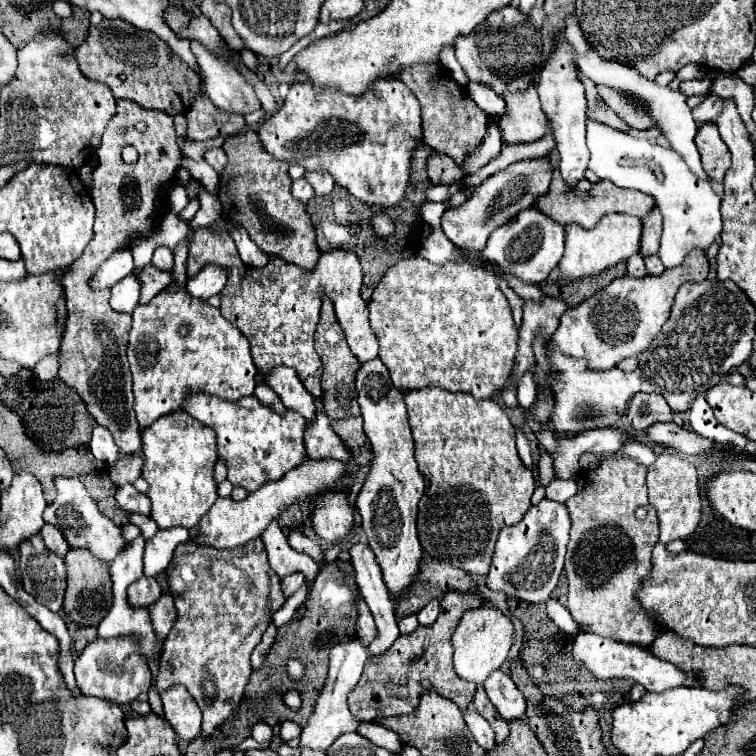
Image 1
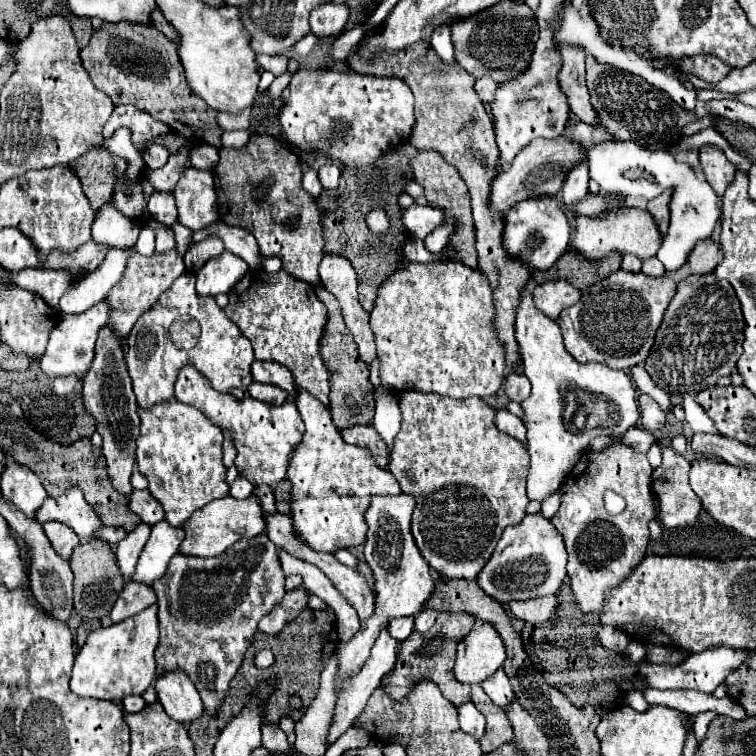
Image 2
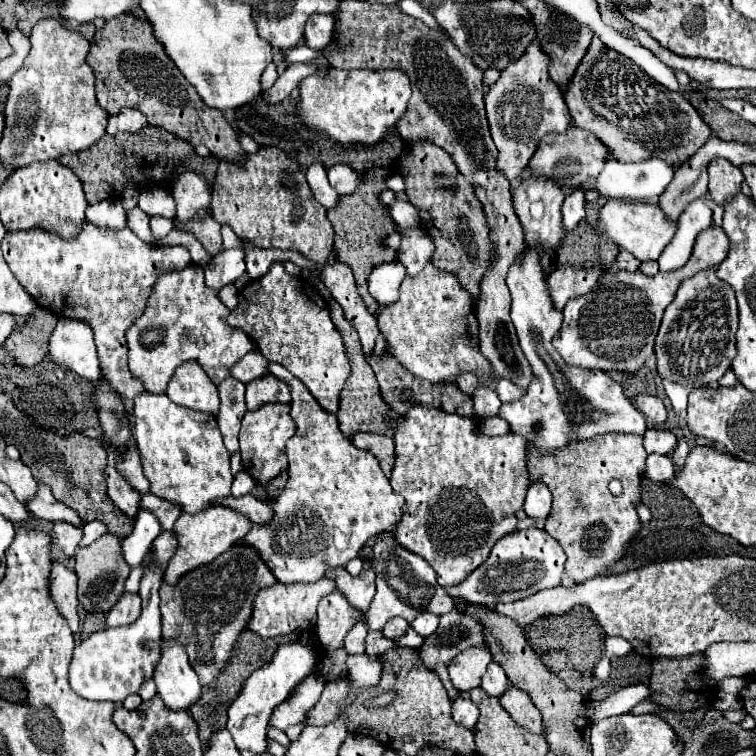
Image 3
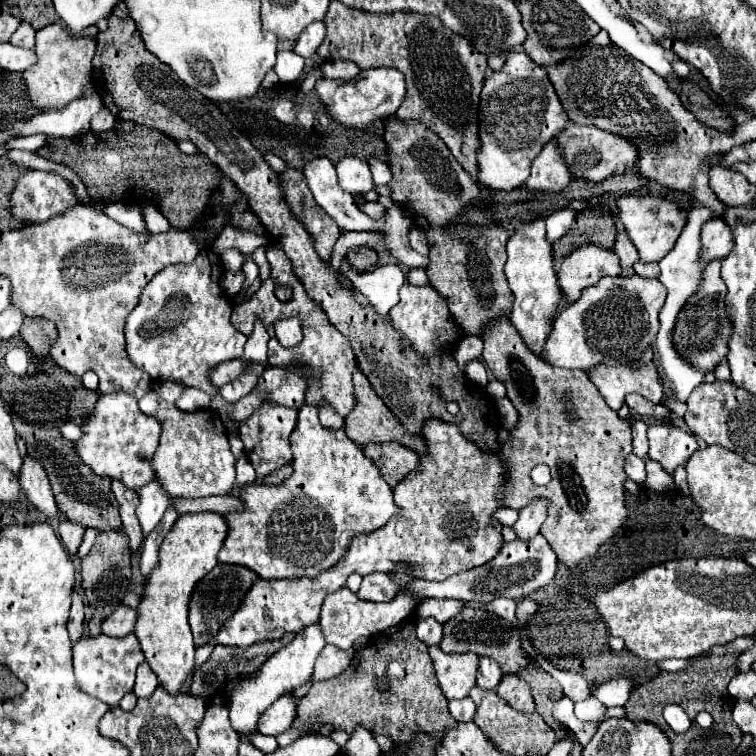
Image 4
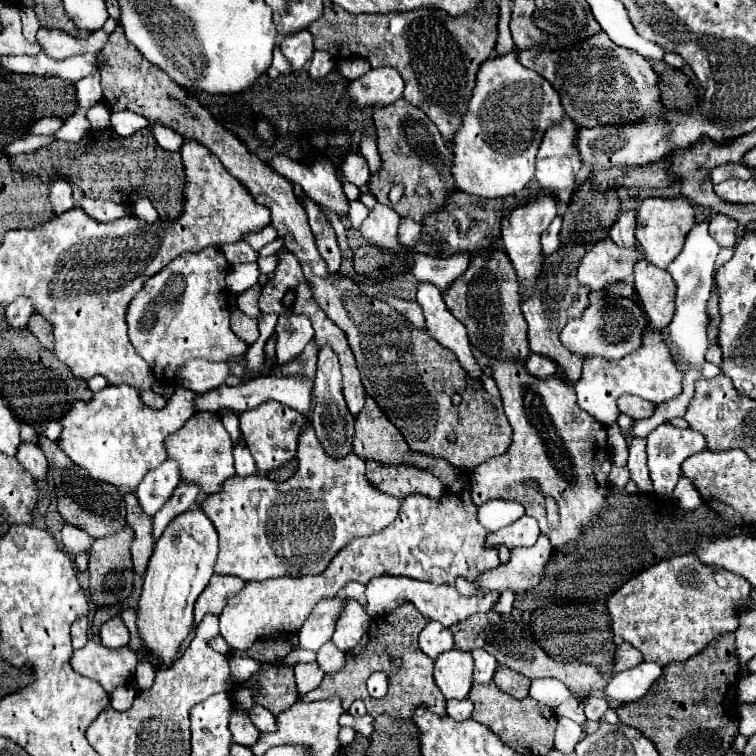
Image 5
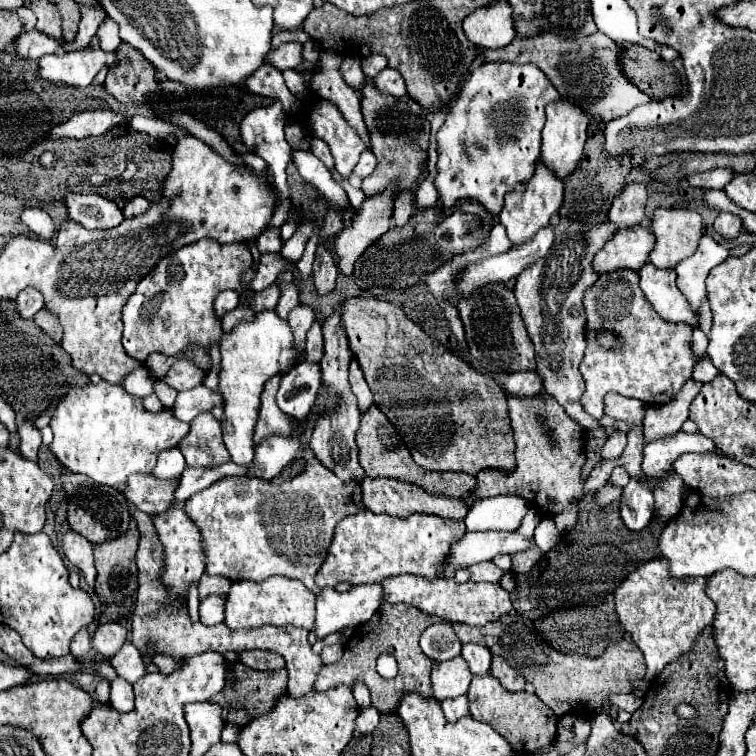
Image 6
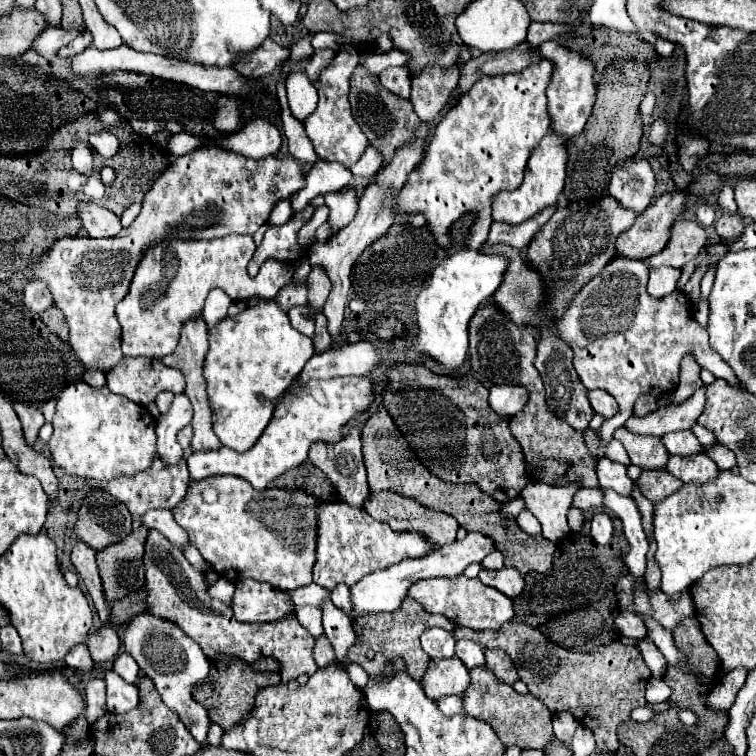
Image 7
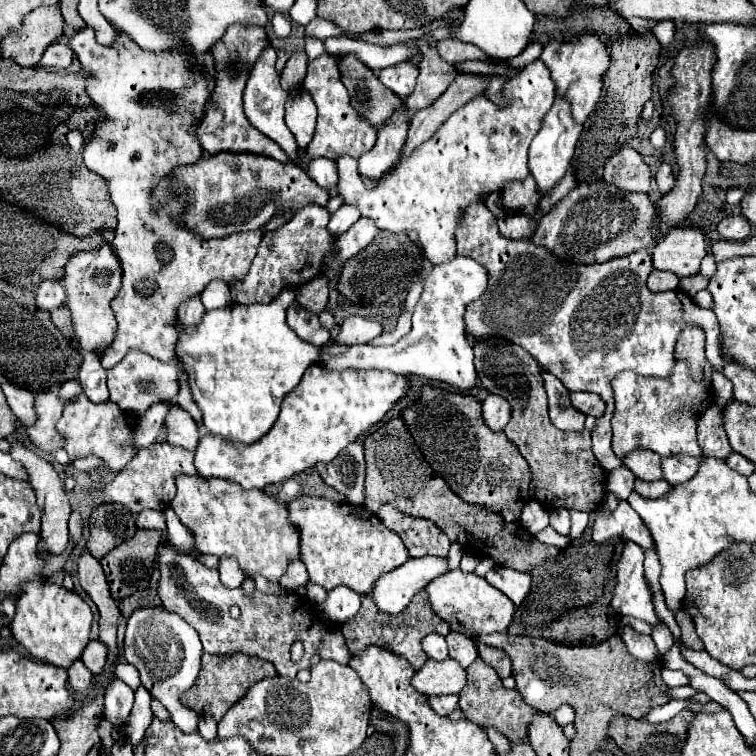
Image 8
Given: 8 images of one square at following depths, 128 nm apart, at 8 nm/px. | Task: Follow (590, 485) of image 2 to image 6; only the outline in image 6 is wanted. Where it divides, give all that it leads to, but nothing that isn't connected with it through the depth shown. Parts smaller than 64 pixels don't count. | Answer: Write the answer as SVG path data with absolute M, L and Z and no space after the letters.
M546 394L526 398L524 402L520 402L518 398L508 398L508 408L516 440L518 466L512 474L482 470L476 478L478 486L474 490L474 496L480 500L498 494L514 494L528 500L530 506L538 508L538 512L548 508L546 496L552 496L556 498L554 514L558 514L566 506L570 506L574 498L582 496L584 480L580 478L580 470L586 462L584 432L580 430L580 426L576 426L576 422L568 418L568 414L564 414L564 408Z

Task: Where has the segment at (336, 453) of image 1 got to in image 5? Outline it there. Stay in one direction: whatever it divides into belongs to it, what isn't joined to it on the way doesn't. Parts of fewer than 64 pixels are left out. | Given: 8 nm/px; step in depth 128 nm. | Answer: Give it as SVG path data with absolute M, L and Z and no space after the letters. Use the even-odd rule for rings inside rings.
M254 284L252 288L248 288L246 292L242 292L236 300L238 310L242 310L244 314L248 314L250 318L260 318L260 310L258 310L258 298L260 298L260 284ZM308 426L298 438L298 472L286 482L268 482L266 476L232 476L224 480L220 492L208 494L200 500L200 510L210 518L218 532L218 562L214 566L214 574L238 576L244 582L248 580L266 580L276 576L302 576L302 574L320 574L326 570L330 560L338 554L342 546L346 546L352 538L370 536L386 528L398 514L400 500L376 490L364 474L364 460L348 454L348 458L334 460L328 458L314 434Z

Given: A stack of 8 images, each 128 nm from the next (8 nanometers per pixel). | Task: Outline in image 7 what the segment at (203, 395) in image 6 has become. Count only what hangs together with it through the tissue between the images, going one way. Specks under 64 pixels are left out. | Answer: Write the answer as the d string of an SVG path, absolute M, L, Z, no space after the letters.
M176 394L170 410L162 414L156 422L156 446L160 458L164 462L178 462L184 452L180 450L180 444L176 444L176 434L192 420L192 404L184 394Z

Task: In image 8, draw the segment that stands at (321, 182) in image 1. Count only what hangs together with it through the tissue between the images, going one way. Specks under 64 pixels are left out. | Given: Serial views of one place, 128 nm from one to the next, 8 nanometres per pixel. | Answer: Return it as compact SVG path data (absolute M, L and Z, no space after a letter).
M396 108L394 114L384 122L384 126L378 130L378 140L374 148L366 154L360 156L360 174L370 180L380 180L400 158L402 146L408 136L408 126L410 126L412 114L406 108Z

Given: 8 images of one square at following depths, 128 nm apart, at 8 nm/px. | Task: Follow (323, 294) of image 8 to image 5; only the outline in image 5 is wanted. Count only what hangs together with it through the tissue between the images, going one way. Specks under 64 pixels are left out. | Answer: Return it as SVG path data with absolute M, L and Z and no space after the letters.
M310 198L304 200L304 208L308 212L308 220L310 220L310 228L312 228L318 252L324 258L324 262L328 264L328 272L336 274L338 268L340 268L342 258L340 258L340 250L338 250L338 244L336 244L334 228Z

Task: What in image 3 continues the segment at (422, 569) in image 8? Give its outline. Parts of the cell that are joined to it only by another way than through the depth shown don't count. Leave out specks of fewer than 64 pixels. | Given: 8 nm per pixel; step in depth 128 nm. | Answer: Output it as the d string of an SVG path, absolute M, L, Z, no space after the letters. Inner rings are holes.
M532 484L528 488L526 494L526 502L524 502L524 512L530 518L536 520L546 520L550 514L550 506L552 506L552 494L544 484ZM294 642L294 644L284 644L276 650L276 654L266 662L262 668L250 674L250 678L244 682L242 692L238 698L230 704L228 708L228 724L226 728L230 730L238 750L252 750L252 752L264 752L266 750L266 730L268 730L268 718L272 710L284 702L284 698L290 696L290 692L316 670L318 656L312 646L304 642Z

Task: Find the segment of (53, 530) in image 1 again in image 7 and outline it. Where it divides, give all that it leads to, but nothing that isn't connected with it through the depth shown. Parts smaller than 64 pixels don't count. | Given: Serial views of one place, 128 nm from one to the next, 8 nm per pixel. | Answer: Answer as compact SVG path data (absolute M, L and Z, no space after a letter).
M78 542L72 550L72 564L76 566L88 594L92 596L94 600L94 606L96 606L96 612L102 620L102 624L110 624L110 606L104 598L104 588L102 588L102 580L100 580L100 574L98 574L98 566L96 566L96 558L94 558L94 550L84 544L84 542Z

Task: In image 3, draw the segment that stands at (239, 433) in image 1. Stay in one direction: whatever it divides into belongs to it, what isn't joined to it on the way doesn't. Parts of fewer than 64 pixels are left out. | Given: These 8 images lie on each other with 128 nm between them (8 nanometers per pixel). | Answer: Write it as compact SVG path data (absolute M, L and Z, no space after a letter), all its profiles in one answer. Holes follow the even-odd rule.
M186 362L184 366L176 368L164 394L178 406L194 408L200 412L216 414L216 408L220 406L218 388L210 382L204 370L196 366L196 362ZM268 404L256 412L244 414L242 428L240 428L240 454L242 454L244 468L254 474L256 482L266 484L268 480L272 480L274 476L278 476L282 470L288 468L284 446L286 446L286 440L294 434L294 430L296 426L290 418L288 404Z

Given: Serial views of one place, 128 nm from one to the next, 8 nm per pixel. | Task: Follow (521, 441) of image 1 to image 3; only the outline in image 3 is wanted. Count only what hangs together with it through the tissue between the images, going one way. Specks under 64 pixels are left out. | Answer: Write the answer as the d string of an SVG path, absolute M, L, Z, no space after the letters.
M486 418L486 420L482 420L482 424L480 424L480 432L482 434L486 434L486 436L496 436L496 430L500 430L500 432L510 432L508 430L508 424L506 422L502 422L502 418Z

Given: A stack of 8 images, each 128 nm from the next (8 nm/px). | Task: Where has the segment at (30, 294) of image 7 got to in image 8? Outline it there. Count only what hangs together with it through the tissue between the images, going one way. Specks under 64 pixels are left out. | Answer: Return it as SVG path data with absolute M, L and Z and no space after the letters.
M44 280L40 288L36 288L36 304L44 310L54 310L64 306L66 290L56 280Z

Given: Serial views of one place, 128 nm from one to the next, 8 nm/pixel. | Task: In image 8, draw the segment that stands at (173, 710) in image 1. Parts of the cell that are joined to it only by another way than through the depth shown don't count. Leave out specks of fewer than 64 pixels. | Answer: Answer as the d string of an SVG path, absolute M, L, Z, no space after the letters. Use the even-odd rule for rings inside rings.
M144 510L144 512L140 512L138 518L136 518L136 526L140 524L140 528L154 528L154 530L166 532L166 520L160 510ZM138 518L140 518L140 522L138 522Z

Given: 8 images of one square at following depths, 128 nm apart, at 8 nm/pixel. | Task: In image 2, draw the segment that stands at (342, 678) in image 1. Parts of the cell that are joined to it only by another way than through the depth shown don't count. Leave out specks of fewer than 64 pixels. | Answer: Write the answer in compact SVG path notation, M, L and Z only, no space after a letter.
M400 494L400 496L374 496L372 498L372 504L366 512L366 524L368 524L368 536L366 536L366 544L364 544L364 556L366 556L366 562L368 566L372 568L372 574L374 574L374 582L376 582L376 606L374 606L374 614L368 618L368 622L362 622L358 634L348 642L348 644L342 644L338 648L338 662L340 662L340 674L338 674L338 688L340 690L340 680L356 670L360 670L362 662L368 658L370 654L370 648L372 644L376 642L380 630L394 618L400 618L400 616L414 616L418 614L420 610L424 610L424 604L430 600L434 588L436 588L436 576L432 576L430 572L430 566L426 564L426 560L422 558L422 554L416 550L416 544L414 544L414 538L410 534L410 518L412 518L412 510L414 510L414 498L412 496L406 496L406 494Z

